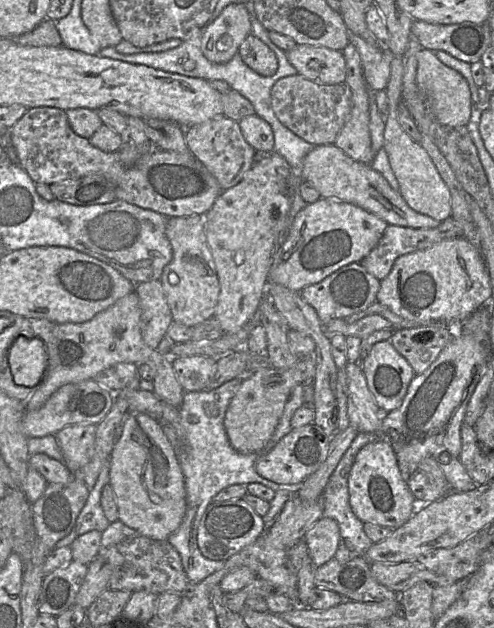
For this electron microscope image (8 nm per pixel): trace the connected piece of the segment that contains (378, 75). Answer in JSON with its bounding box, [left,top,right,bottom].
[349,33,391,92]

